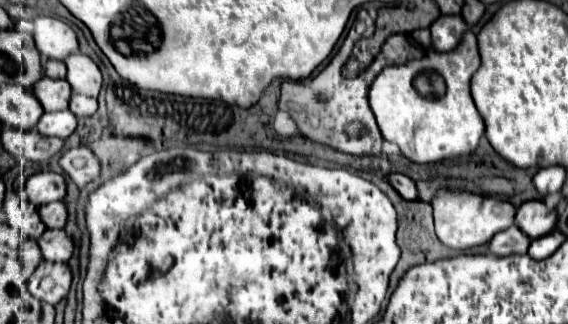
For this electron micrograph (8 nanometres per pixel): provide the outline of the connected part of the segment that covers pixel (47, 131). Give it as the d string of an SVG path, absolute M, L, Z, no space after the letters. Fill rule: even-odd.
M58 111L58 113L44 113L44 117L36 125L38 133L44 137L60 137L66 139L76 129L76 117L70 111Z

